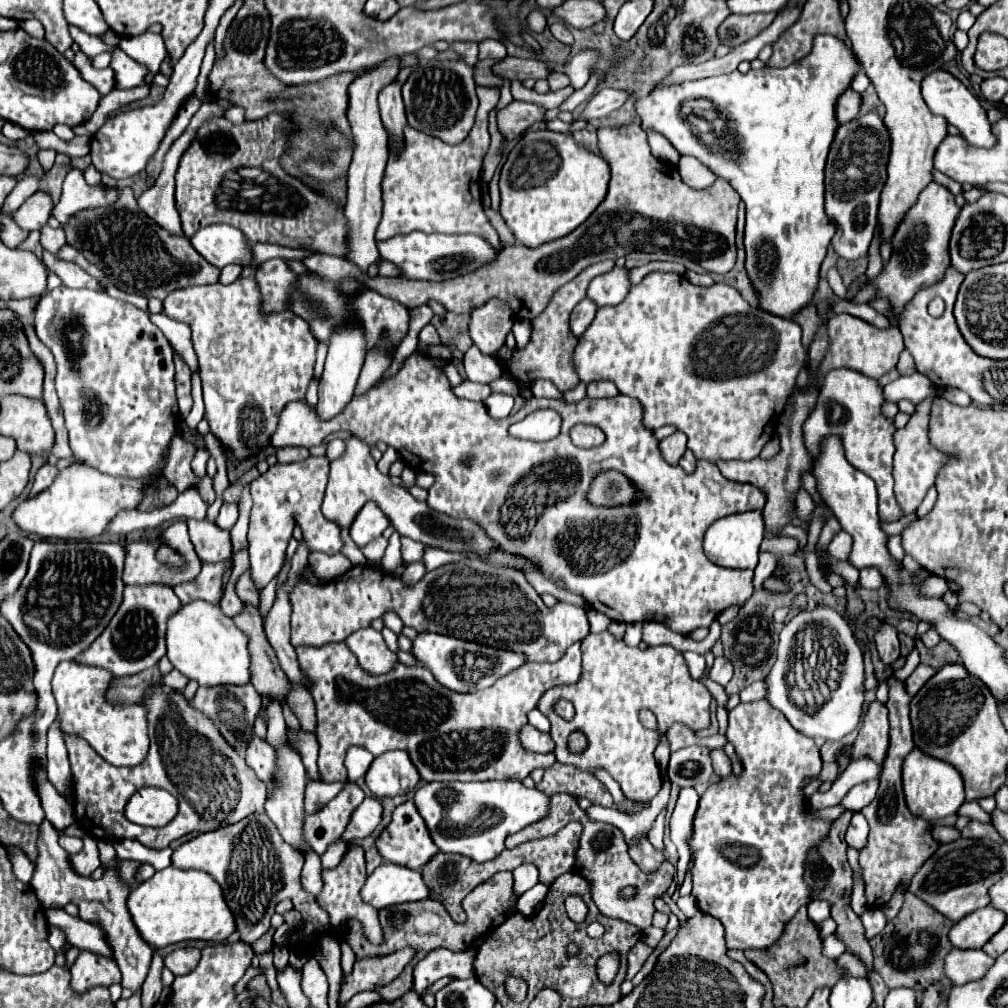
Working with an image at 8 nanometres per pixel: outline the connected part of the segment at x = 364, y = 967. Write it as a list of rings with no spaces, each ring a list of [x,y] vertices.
[[[400,949],[388,957],[380,959],[362,959],[354,963],[354,971],[346,977],[346,983],[340,991],[340,1005],[348,1001],[358,991],[372,991],[376,985],[386,985],[400,975],[404,965],[412,959],[412,949]]]

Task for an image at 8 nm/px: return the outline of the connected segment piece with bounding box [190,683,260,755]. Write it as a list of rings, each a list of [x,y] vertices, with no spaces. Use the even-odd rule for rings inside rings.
[[[252,683],[244,685],[244,687],[232,687],[232,685],[220,685],[220,687],[198,687],[196,697],[190,701],[198,711],[202,711],[204,715],[208,715],[216,727],[220,729],[220,733],[226,737],[228,743],[232,743],[232,747],[236,747],[236,751],[240,755],[244,755],[244,747],[254,731],[254,719],[256,713],[260,711],[260,695],[256,695],[256,689],[252,687]]]

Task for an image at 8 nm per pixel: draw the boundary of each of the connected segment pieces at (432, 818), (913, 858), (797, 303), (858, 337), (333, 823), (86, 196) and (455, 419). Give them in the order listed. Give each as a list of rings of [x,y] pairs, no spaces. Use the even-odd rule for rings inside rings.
[[[520,781],[424,783],[414,793],[414,805],[440,851],[460,853],[484,863],[504,851],[504,839],[508,835],[546,815],[548,795],[526,789]]]
[[[894,675],[886,679],[888,683],[888,721],[890,721],[890,747],[888,755],[884,759],[884,771],[880,775],[880,791],[876,793],[876,799],[862,809],[868,825],[870,835],[868,843],[858,851],[858,863],[862,869],[862,877],[866,881],[866,905],[868,907],[884,907],[890,901],[890,895],[902,881],[910,881],[912,875],[920,869],[920,865],[932,855],[932,851],[938,849],[938,843],[932,839],[930,823],[924,819],[910,815],[904,793],[902,793],[902,761],[904,757],[914,749],[912,743],[912,725],[910,725],[910,695],[904,689],[904,683],[896,681]]]
[[[816,35],[816,39],[812,39],[812,51],[786,69],[764,67],[750,69],[748,73],[732,71],[720,77],[658,87],[636,103],[636,111],[642,117],[644,129],[652,127],[662,133],[680,155],[696,157],[716,177],[726,179],[746,203],[746,269],[754,289],[758,291],[760,307],[768,313],[792,317],[796,311],[810,303],[816,291],[820,263],[836,231],[834,223],[824,213],[824,165],[836,135],[836,127],[840,125],[836,119],[836,97],[840,97],[850,87],[858,69],[860,61],[842,39],[836,39],[836,35]],[[698,97],[710,99],[716,105],[718,113],[722,113],[726,125],[730,127],[730,135],[738,139],[738,145],[734,143],[732,147],[732,157],[728,157],[728,151],[722,145],[714,145],[710,149],[704,147],[680,117],[682,103],[686,99]]]
[[[838,313],[828,319],[828,337],[830,347],[822,359],[822,365],[816,373],[816,381],[820,381],[832,367],[852,367],[854,371],[880,379],[884,373],[892,371],[898,363],[900,353],[904,351],[904,341],[898,329],[878,329],[858,317],[852,317],[848,313]]]
[[[346,781],[344,789],[328,805],[324,805],[318,813],[304,817],[304,841],[318,855],[322,855],[332,841],[342,837],[352,811],[362,803],[364,797],[364,791],[356,783]]]
[[[76,165],[70,167],[68,175],[64,177],[62,183],[62,197],[60,203],[54,207],[54,217],[60,223],[66,223],[70,217],[74,217],[78,211],[88,209],[88,207],[100,207],[100,205],[108,205],[116,201],[116,189],[112,187],[90,187],[84,181],[84,173],[82,169],[78,169]]]
[[[414,351],[404,359],[396,375],[376,381],[364,395],[354,395],[348,407],[344,407],[336,419],[328,419],[328,423],[320,423],[320,419],[316,419],[316,407],[310,407],[306,399],[300,403],[292,401],[280,413],[276,435],[270,439],[270,449],[284,445],[320,445],[328,433],[336,431],[360,435],[370,447],[374,447],[378,441],[394,447],[406,466],[412,466],[414,471],[417,469],[436,475],[436,485],[430,487],[427,498],[427,504],[433,511],[446,513],[454,519],[472,519],[502,551],[536,559],[536,563],[540,563],[540,573],[548,581],[562,583],[566,591],[580,595],[588,605],[592,603],[592,609],[606,613],[616,623],[658,621],[680,635],[690,635],[698,627],[710,627],[712,619],[716,619],[726,607],[742,605],[752,597],[752,571],[724,569],[708,561],[702,551],[702,537],[706,529],[720,517],[762,509],[766,501],[756,487],[722,477],[714,463],[698,463],[692,475],[682,467],[668,465],[658,451],[658,441],[652,437],[652,431],[642,425],[640,403],[632,397],[584,397],[578,403],[534,397],[526,401],[516,415],[492,419],[484,403],[454,395],[452,385],[444,375],[444,367],[450,363],[450,359],[428,357],[420,351]],[[538,409],[554,409],[562,417],[562,429],[558,437],[542,443],[508,437],[508,425],[512,425],[514,419],[524,419]],[[576,423],[590,423],[604,429],[606,441],[592,449],[578,449],[568,437],[570,427]],[[468,455],[472,461],[464,463]],[[612,469],[628,477],[638,489],[642,499],[636,505],[604,507],[588,501],[588,487],[592,479],[600,471]],[[508,497],[510,505],[506,505],[506,521],[502,521],[500,509]]]

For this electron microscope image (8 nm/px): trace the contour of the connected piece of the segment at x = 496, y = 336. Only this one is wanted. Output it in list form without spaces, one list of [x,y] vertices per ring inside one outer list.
[[[492,299],[472,313],[470,337],[484,355],[496,355],[506,341],[516,317],[504,301]]]

